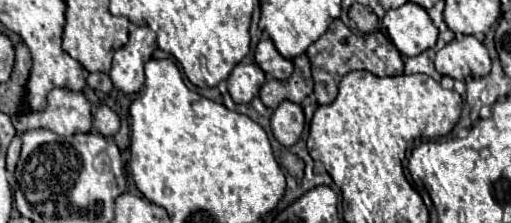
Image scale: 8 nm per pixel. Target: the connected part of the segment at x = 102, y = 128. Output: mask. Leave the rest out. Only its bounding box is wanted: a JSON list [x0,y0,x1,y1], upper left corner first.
[94,106,120,138]

